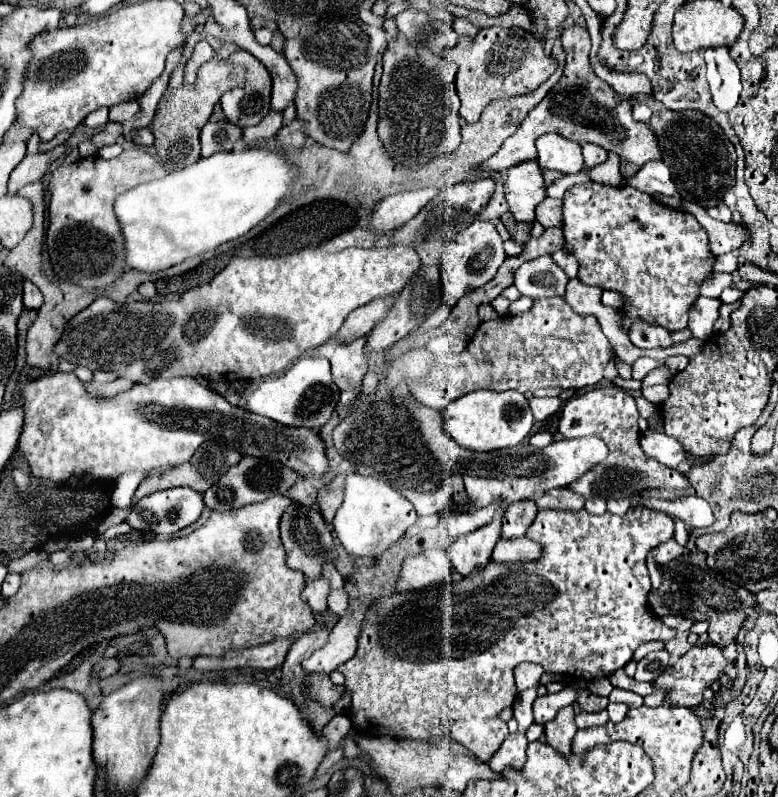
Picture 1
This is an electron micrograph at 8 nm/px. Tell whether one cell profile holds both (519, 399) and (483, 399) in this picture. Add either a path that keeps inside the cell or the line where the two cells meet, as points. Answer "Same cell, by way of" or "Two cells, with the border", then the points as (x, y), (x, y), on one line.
Same cell, by way of (512, 393)

